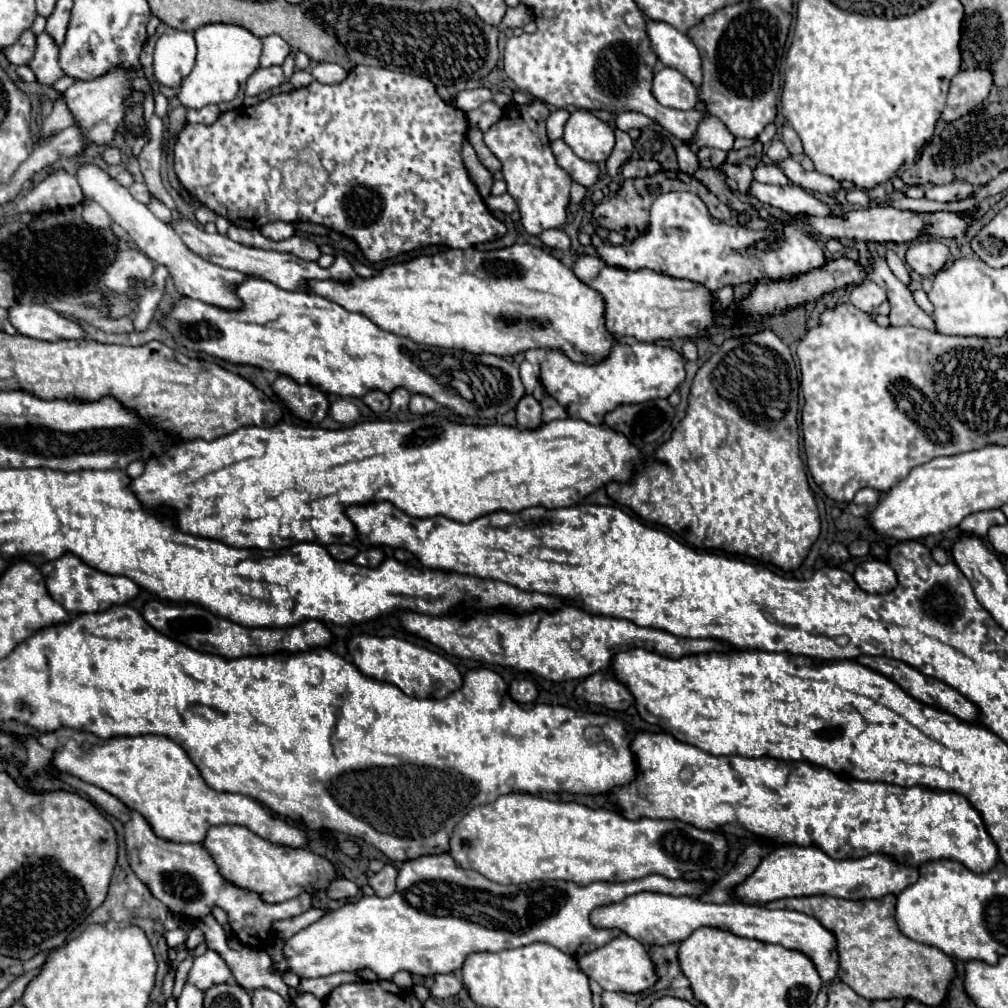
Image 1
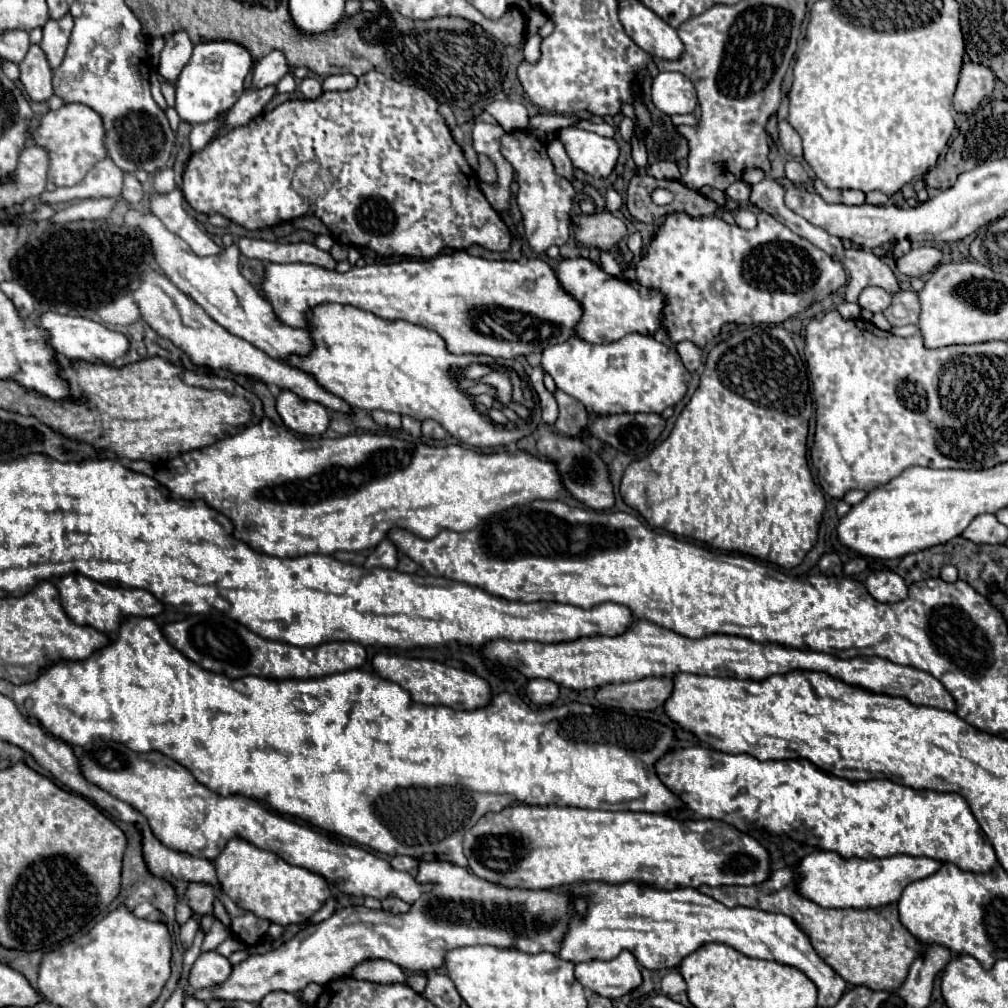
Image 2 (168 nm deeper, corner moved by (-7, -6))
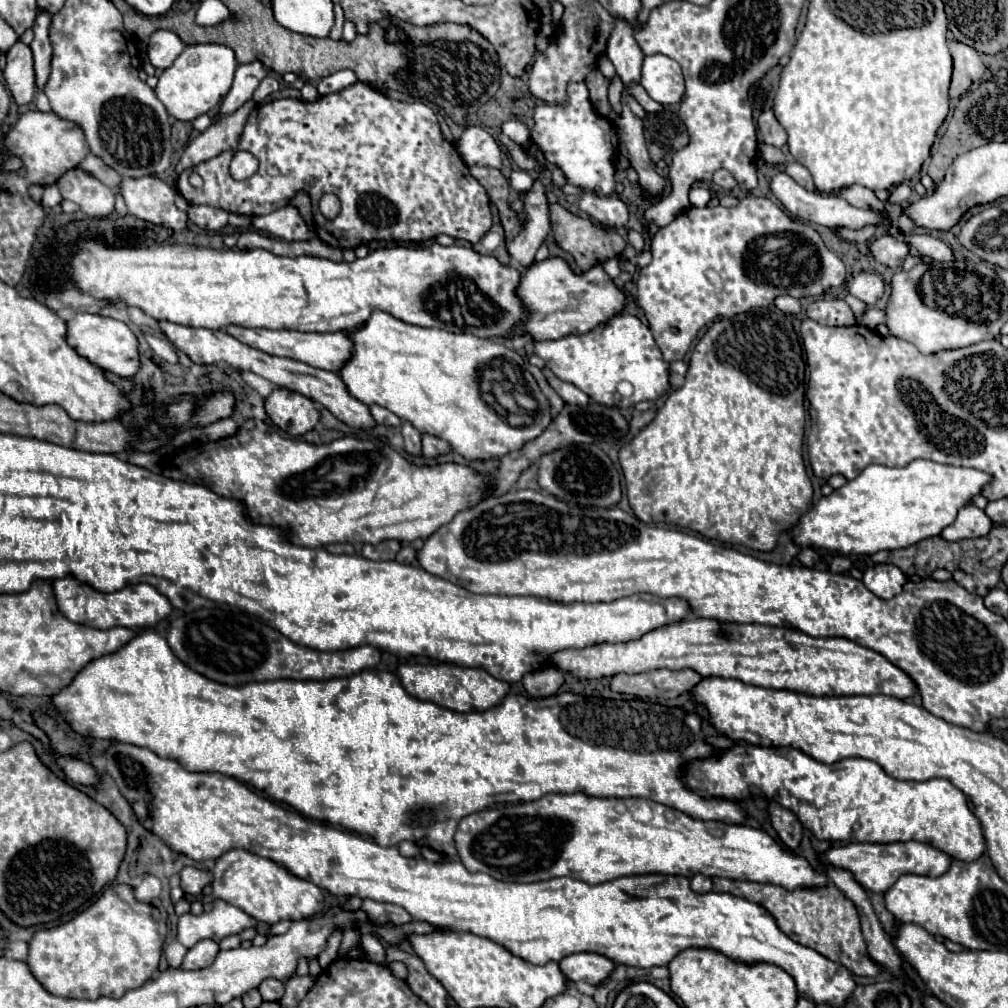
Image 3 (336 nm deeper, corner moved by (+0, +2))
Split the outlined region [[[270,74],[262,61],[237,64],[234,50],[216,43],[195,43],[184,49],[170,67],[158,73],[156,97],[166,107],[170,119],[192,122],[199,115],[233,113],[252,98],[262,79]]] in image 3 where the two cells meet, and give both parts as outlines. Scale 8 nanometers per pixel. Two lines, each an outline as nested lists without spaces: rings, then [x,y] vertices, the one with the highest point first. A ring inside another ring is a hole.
[[[216,43],[185,45],[174,63],[158,73],[154,91],[170,119],[192,122],[199,115],[212,115],[219,110],[224,96],[230,91],[236,69],[236,56],[231,47]]]
[[[259,60],[237,64],[230,91],[224,96],[217,113],[225,114],[236,111],[237,107],[242,106],[245,101],[252,98],[262,79],[269,74],[268,66]]]

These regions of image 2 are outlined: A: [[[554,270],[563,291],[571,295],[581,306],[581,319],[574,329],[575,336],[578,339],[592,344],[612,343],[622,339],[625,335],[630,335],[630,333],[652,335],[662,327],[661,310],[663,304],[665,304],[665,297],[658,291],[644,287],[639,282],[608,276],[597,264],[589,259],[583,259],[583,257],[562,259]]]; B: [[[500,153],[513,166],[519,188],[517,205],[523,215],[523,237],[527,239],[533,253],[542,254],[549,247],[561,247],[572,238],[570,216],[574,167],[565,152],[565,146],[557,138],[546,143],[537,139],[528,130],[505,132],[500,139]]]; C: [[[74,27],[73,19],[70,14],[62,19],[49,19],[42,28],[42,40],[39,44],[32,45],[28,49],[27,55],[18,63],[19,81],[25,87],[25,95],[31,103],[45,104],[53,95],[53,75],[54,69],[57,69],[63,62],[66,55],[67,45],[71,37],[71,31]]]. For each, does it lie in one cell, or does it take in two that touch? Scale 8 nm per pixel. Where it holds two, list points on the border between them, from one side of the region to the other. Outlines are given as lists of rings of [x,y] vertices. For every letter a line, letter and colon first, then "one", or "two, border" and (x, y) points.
A: one
B: two, border (547, 143), (546, 154), (554, 170), (573, 181)
C: two, border (39, 44), (38, 46), (53, 70)

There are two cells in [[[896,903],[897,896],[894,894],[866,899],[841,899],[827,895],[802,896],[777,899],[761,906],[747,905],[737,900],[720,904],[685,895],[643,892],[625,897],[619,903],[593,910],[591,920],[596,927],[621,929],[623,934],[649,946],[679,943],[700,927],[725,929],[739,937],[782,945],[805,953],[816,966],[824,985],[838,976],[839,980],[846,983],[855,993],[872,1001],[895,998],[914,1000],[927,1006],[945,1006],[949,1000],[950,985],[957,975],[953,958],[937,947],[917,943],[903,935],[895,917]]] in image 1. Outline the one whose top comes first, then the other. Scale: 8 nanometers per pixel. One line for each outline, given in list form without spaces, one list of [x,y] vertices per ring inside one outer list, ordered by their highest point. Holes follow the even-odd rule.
[[[643,892],[625,897],[619,903],[593,910],[591,920],[596,927],[621,929],[623,934],[649,946],[679,943],[700,927],[725,929],[739,937],[782,945],[805,953],[816,966],[824,985],[833,981],[840,967],[836,935],[826,929],[816,917],[791,909],[769,909],[761,904],[747,905],[737,900],[720,904],[685,895]]]
[[[894,894],[883,895],[877,898],[866,899],[841,899],[827,895],[791,897],[777,899],[765,904],[769,909],[791,909],[816,917],[826,929],[832,931],[837,939],[837,952],[839,964],[837,976],[846,983],[855,993],[872,1001],[886,999],[914,1000],[921,1005],[945,1006],[949,1000],[948,991],[957,972],[953,958],[946,955],[937,947],[924,945],[912,941],[902,934],[896,921],[897,896]]]

